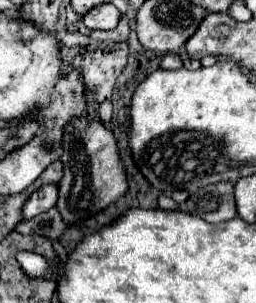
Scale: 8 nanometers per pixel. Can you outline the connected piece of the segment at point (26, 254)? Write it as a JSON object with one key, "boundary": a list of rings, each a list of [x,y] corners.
{"boundary":[[[22,251],[16,255],[18,263],[22,265],[22,269],[26,271],[28,277],[42,277],[48,271],[48,259],[44,259],[38,253],[30,253],[30,251]]]}

